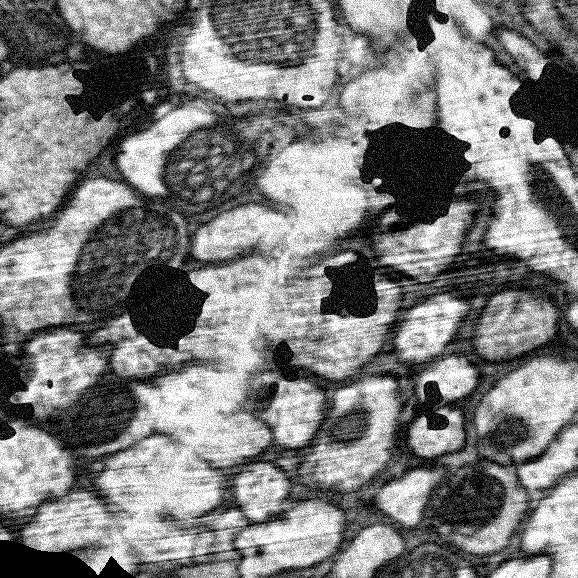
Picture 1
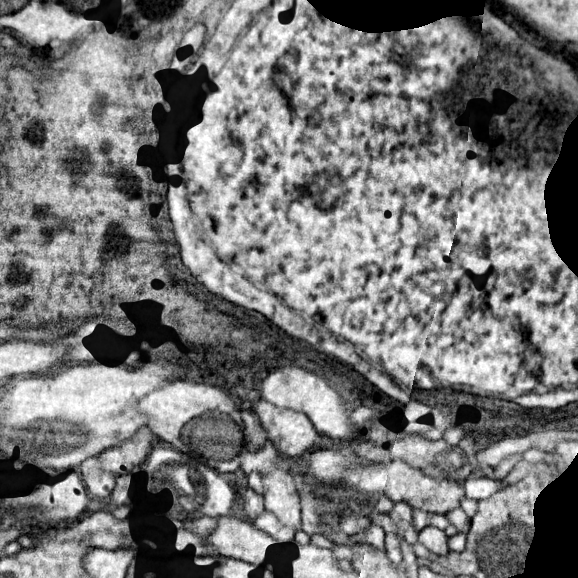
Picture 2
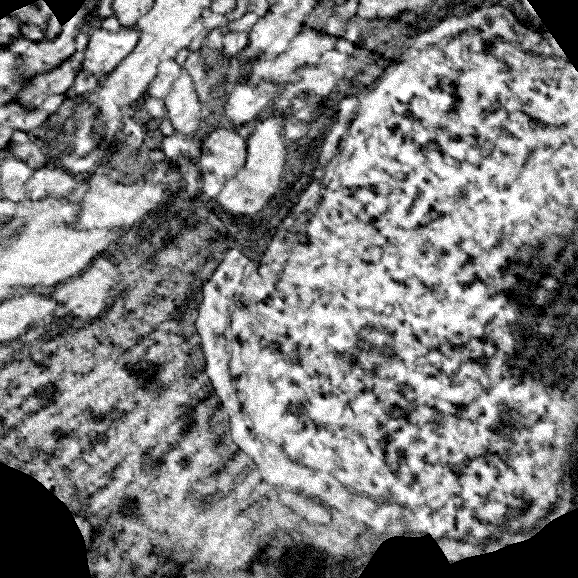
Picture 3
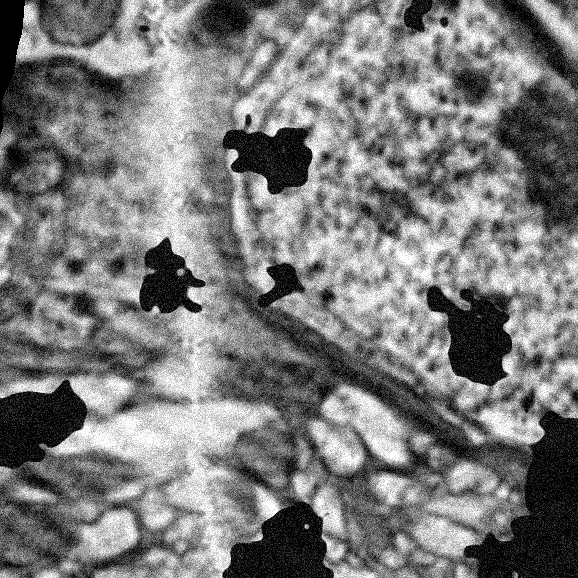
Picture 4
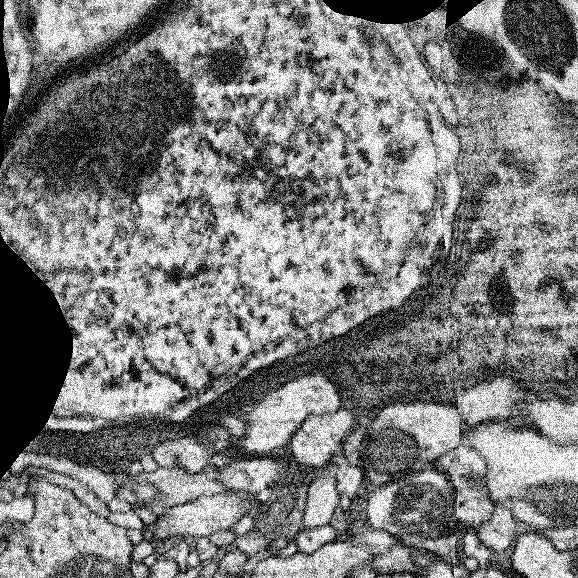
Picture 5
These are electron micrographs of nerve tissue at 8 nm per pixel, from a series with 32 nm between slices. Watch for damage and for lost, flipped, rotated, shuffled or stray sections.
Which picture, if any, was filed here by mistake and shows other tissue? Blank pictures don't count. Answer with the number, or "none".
1

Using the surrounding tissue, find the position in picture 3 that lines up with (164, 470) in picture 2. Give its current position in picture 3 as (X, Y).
(75, 152)

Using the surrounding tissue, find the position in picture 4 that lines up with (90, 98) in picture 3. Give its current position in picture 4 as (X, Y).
(252, 527)

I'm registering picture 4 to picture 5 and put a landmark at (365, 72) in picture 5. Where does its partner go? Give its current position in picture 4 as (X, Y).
(333, 77)

